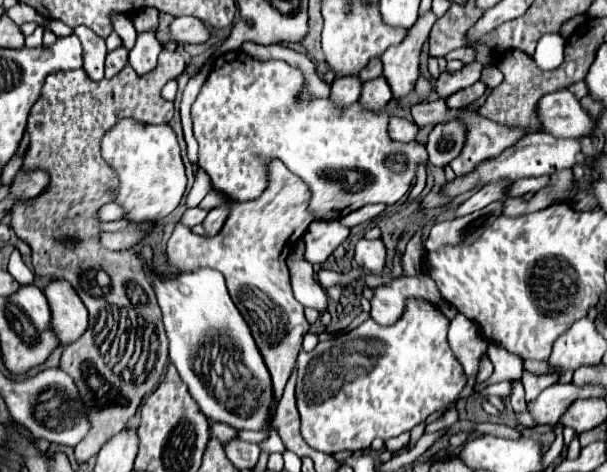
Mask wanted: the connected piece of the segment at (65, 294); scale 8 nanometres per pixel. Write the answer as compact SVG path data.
M52 280L44 290L52 310L52 330L62 346L78 340L88 328L88 310L72 284L66 280Z

